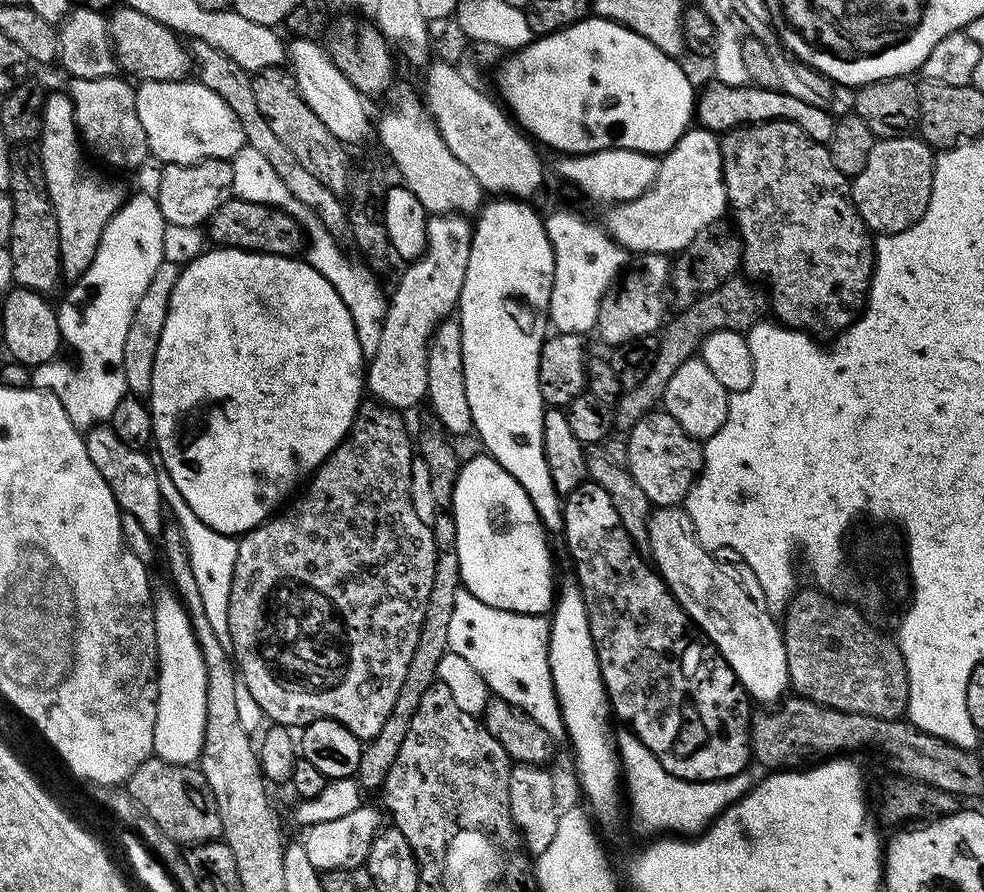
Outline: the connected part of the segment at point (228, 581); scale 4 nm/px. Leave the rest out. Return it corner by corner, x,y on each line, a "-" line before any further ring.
155,448
149,451
151,465
156,469
158,486
161,500
164,501
169,513
172,512
176,518
175,525
180,529
183,535
183,542
187,546
187,552
190,554
190,566
194,572
194,578
197,581
199,593
201,593
202,606
205,607
206,618
210,621
210,626
214,634
218,637
218,642
224,648
229,649
232,644
229,632
229,598
230,586
233,585
233,570
237,562
238,542
233,537
228,537
221,532
213,530
212,527
206,526
204,522
193,510
182,494
178,493
178,488
174,486
170,474
165,471
162,456

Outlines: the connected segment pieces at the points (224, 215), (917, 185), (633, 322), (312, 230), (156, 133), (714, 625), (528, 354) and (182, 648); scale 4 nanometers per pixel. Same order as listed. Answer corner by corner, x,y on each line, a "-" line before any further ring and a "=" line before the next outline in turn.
230,198
207,221
206,236
213,245
225,248
241,248
243,252
258,252
274,256
296,256
301,251
302,240
296,237
293,217
283,208
269,208
267,204
255,204
239,198
=
892,134
877,139
866,161
866,170
851,181
852,201
865,226
876,234
904,232
924,216
932,193
934,152
919,135
=
644,254
639,257
640,268
636,268
632,273
629,271
623,277
624,288
617,287
614,294
609,294
600,301
600,313
596,319
595,335
600,335
606,343
611,346
623,346
629,342
640,342
645,338
651,328
659,329
662,320
652,316
648,309
648,299
651,298
652,292
648,289
648,284
652,288
660,288
669,283
670,280
670,260
664,254
=
312,222
308,228
308,240
306,236
306,259
314,270
318,270
318,274
322,274
322,278
326,278
326,282
330,282
330,286
334,286
334,290
338,290
338,298
342,298
346,310
350,310
350,318
354,318
358,346
365,358
370,358
378,350
378,342
382,338
386,298
383,298
360,269
346,260
345,254
331,236
333,235
322,224
=
199,79
146,80
136,88
136,114
142,124
149,153
166,164
197,164
200,160
227,160
240,153
245,147
244,131
236,115
218,94
201,84
=
680,506
657,507
653,509
648,520
648,550
651,561
664,582
671,590
672,596
683,607
689,621
702,630
703,637
723,657
734,670
737,683
747,690
749,697
760,706
777,705
791,689
789,678
789,658
786,654
785,640
781,625
748,594
747,590
711,556
711,551
701,546
693,530
692,519
=
492,198
481,207
474,220
472,230
472,245
470,246
470,262
466,266
466,274
462,282
462,294
458,305
458,323
462,330
462,366
464,367
464,381
466,382
466,402
470,406
471,427
476,427
476,432
480,435
480,440
484,443
483,451
506,470
526,490
530,502
534,502
534,510
538,518
544,523
544,530
549,534
560,534
564,530
564,513
562,511
562,496
556,491
550,472
546,466
546,454
542,446
542,422
544,421
545,402
538,386
538,362
540,361
540,351
544,345
546,337
550,332
550,321
548,319
548,307
550,306
550,294
552,293
552,283
554,282
554,250
550,246
548,232
544,229
542,216
532,209
531,203
517,200
515,198
=
157,591
154,596
154,622
156,623
156,721
154,722
153,753
173,766
192,766
200,759
204,745
204,731
208,725
208,683
206,662
202,662
202,650
196,641
188,612
180,605
180,599
171,591

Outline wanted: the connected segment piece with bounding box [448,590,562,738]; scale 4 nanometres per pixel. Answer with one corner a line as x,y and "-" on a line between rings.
460,590
454,596
448,646
454,654
466,658
466,662
470,662
470,666
474,666
474,670
478,670
478,674
482,674
482,678
488,684
489,693
495,694
499,699
510,702
526,714
530,714
530,718
534,718
544,730
556,738
562,732
560,704
553,686
550,662
546,658
541,659
540,665
536,668
536,624
538,624
537,617
486,606
481,600
474,598
474,594

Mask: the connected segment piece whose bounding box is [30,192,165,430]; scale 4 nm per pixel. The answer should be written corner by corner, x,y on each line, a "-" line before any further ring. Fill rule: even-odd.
140,192
137,196
129,195
124,205
110,218
106,230
102,230
102,238
98,242
98,250
94,254
94,262
86,270
86,274
71,285
72,288
58,304
56,317
60,323
60,335
63,343
76,351
80,359
79,372
48,372
47,367
31,369
30,380
37,388
52,392
62,402
70,422
75,428
87,430
97,427
99,422
111,421
114,406
122,402
128,392
126,378
123,377
122,346
126,330
130,327
138,300
145,294
147,286
154,275
158,264
164,260
162,250
162,234
164,219
158,210
155,195

